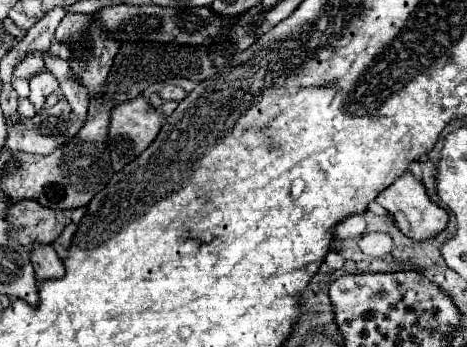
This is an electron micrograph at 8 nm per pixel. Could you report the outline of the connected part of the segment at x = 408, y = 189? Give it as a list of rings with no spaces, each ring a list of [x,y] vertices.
[[[405,171],[401,177],[397,177],[389,187],[385,187],[385,189],[377,195],[375,201],[377,201],[381,207],[385,207],[385,209],[393,215],[397,227],[399,227],[407,237],[411,237],[411,239],[415,239],[415,241],[429,239],[429,237],[437,235],[441,229],[445,229],[445,225],[447,225],[447,211],[441,209],[441,207],[437,207],[435,203],[431,203],[431,199],[429,199],[427,193],[425,193],[425,187],[413,177],[411,171]]]

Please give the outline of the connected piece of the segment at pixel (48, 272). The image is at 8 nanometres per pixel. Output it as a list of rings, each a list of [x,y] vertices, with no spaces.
[[[33,243],[31,263],[33,263],[35,275],[39,281],[63,277],[63,273],[65,273],[63,261],[57,257],[55,249],[51,245],[45,245],[45,243]]]

